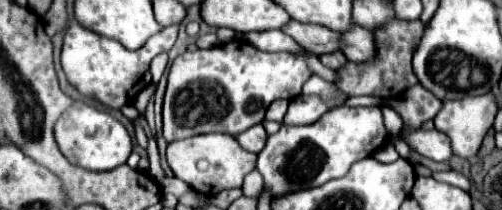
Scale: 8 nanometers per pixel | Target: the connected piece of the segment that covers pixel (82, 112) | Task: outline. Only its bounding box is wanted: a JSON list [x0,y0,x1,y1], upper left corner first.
[55,102,131,172]

